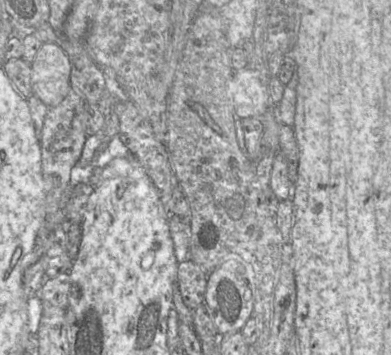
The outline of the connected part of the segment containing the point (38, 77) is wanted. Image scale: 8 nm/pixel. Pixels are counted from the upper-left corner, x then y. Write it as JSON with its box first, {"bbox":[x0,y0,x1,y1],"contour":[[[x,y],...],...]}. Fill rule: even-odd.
{"bbox":[31,43,71,108],"contour":[[[42,43],[31,68],[32,95],[49,108],[60,104],[71,87],[68,54],[55,43]]]}

